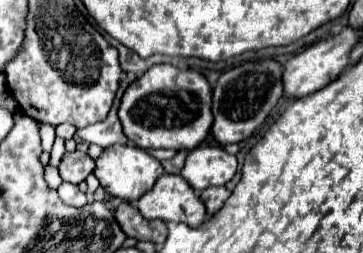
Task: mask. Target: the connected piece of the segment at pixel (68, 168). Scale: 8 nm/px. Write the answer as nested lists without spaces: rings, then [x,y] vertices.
[[[65,152],[61,164],[59,164],[59,172],[61,172],[61,178],[71,182],[71,184],[81,184],[95,168],[95,160],[85,154],[85,152]]]

